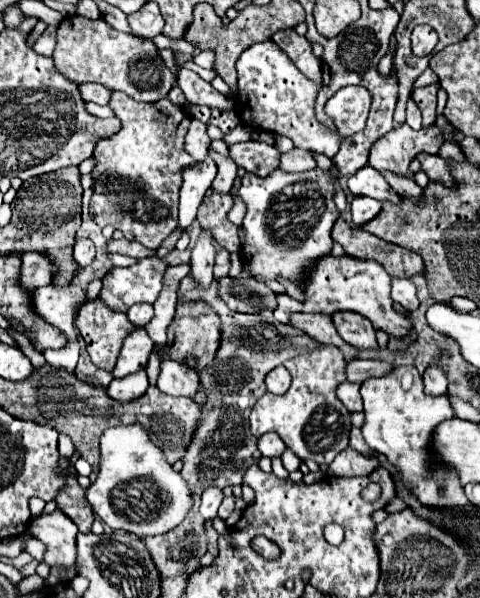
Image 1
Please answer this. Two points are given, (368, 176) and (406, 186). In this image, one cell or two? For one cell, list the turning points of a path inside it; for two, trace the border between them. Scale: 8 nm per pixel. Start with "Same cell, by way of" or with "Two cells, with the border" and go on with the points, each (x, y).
Two cells, with the border (381, 172), (381, 174), (384, 176), (384, 179), (386, 179), (386, 181), (401, 196)

